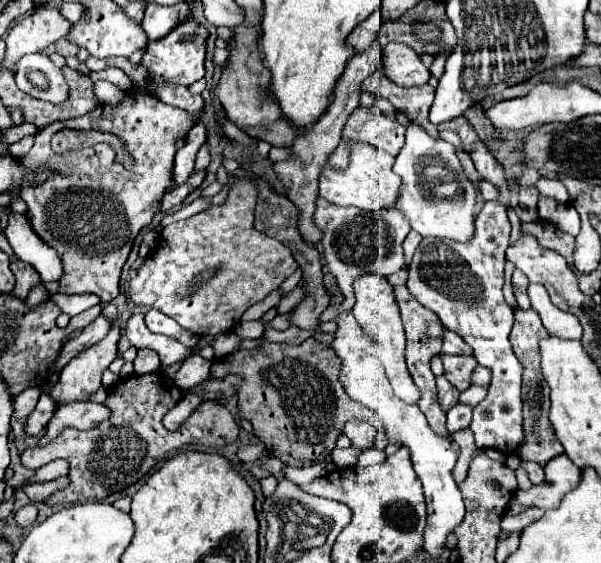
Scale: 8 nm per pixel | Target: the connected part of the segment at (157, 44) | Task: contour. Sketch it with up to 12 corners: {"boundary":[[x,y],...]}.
{"boundary":[[195,18],[147,42],[141,64],[157,80],[205,76],[209,30]]}

